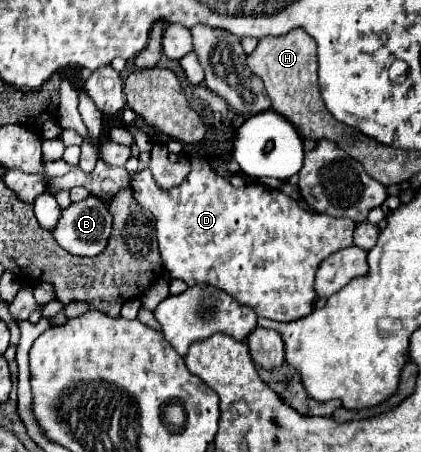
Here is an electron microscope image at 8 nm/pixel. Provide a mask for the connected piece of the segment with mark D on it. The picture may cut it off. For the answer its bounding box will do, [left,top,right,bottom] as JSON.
[131,159,353,323]

